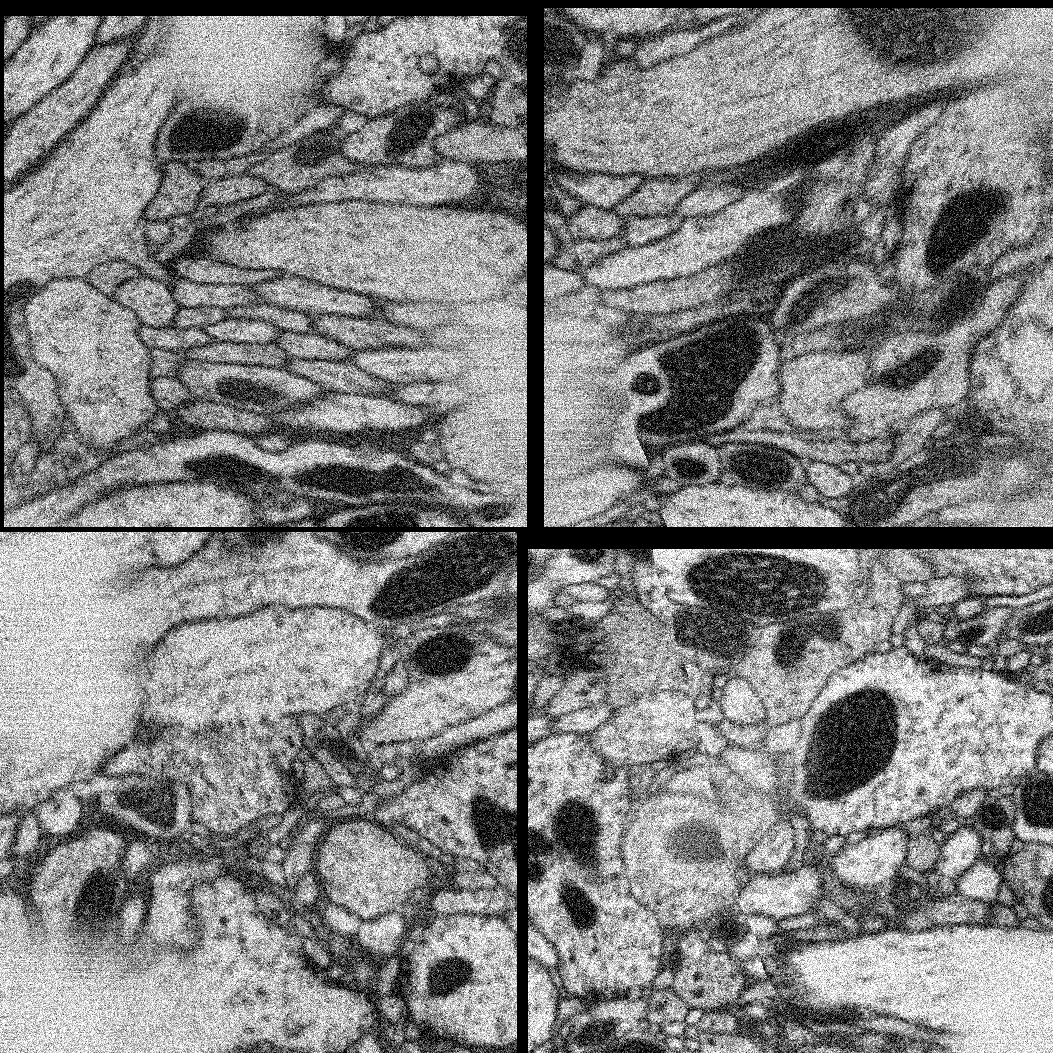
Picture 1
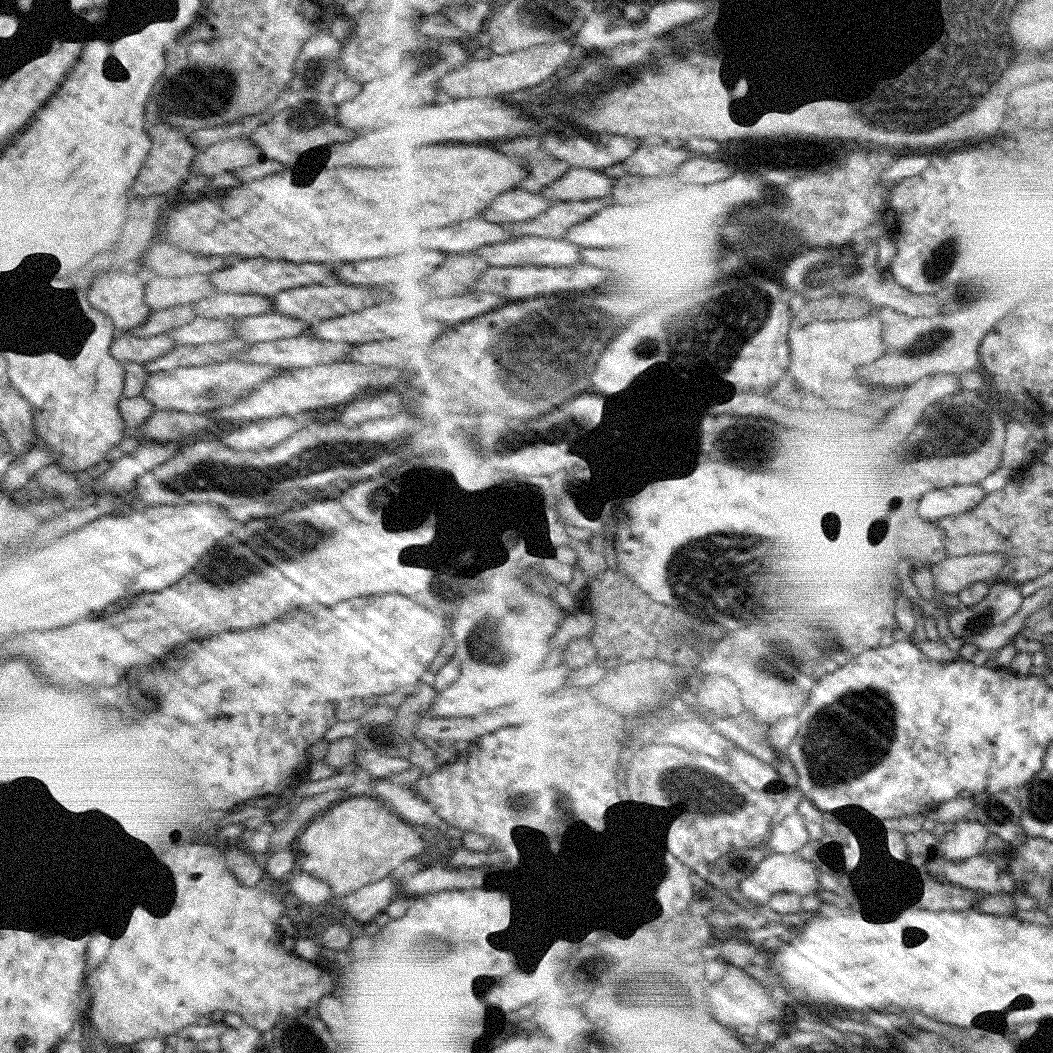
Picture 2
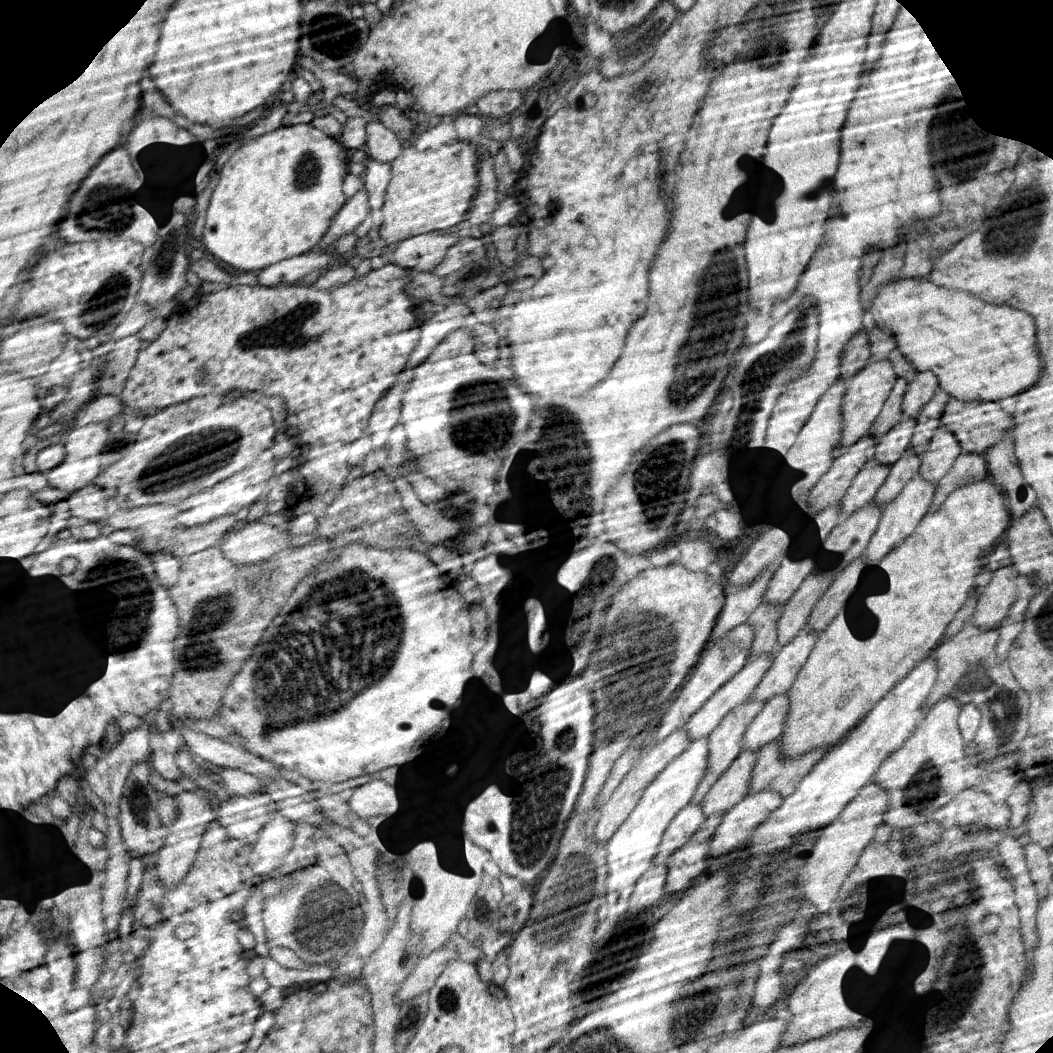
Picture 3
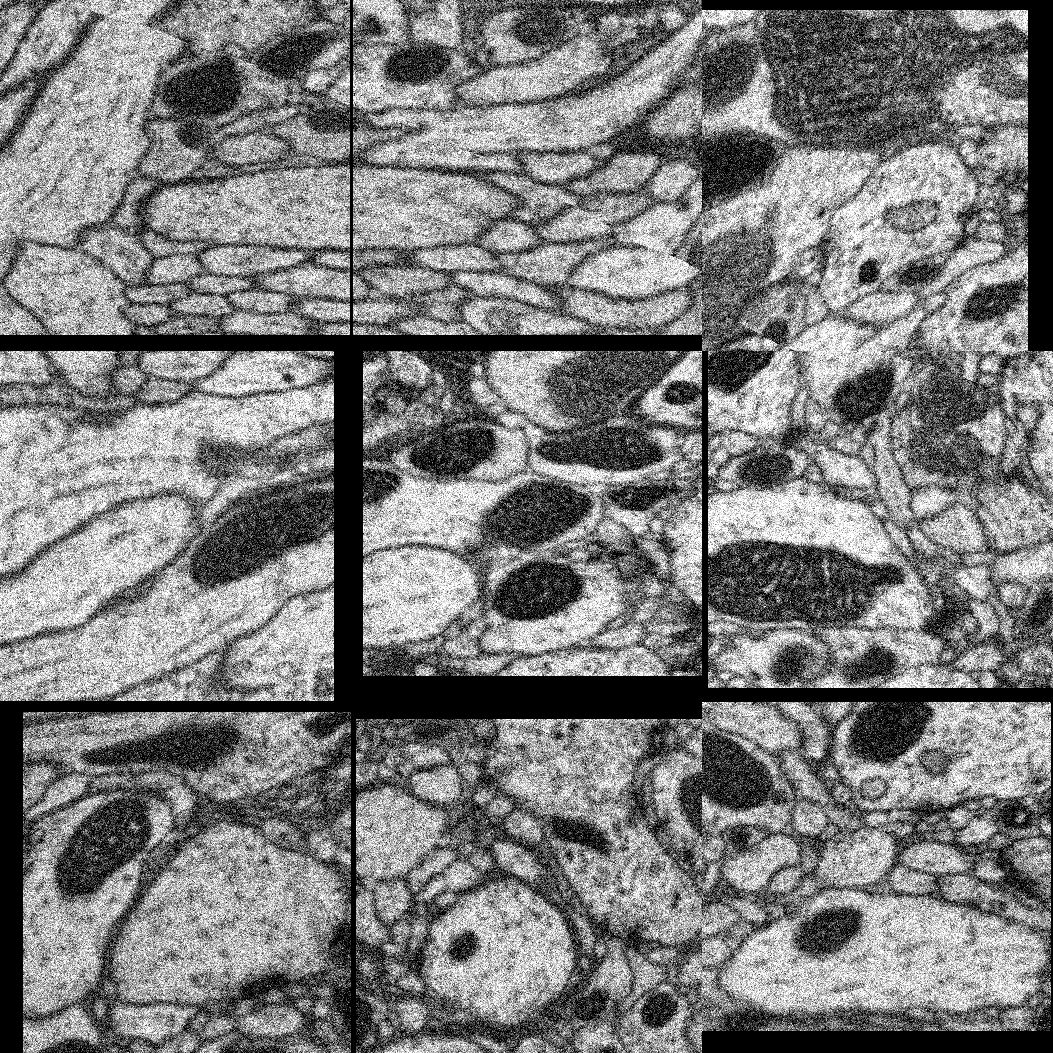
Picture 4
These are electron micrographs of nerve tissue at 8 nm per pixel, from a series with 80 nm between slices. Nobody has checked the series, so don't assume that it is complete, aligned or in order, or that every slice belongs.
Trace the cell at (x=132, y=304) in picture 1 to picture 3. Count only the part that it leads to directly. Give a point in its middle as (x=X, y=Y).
(x=976, y=425)

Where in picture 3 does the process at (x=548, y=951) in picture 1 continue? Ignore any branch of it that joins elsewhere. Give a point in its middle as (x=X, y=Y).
(x=293, y=269)

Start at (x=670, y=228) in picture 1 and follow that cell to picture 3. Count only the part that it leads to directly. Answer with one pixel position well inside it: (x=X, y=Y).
(x=680, y=830)

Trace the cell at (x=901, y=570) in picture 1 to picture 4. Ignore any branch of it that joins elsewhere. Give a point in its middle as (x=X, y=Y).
(x=963, y=530)

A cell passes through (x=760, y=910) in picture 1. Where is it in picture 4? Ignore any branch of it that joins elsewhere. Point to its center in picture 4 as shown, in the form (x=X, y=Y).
(x=755, y=870)

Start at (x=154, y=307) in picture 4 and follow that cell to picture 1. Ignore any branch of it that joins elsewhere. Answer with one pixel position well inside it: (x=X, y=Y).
(x=170, y=339)

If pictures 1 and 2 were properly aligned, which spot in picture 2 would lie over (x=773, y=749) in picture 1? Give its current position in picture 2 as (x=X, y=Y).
(x=765, y=751)

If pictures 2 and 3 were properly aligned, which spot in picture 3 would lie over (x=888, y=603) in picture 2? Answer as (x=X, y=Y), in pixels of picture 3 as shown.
(x=203, y=729)

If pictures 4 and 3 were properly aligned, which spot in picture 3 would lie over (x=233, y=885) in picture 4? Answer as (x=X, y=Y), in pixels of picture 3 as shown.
(x=498, y=38)

